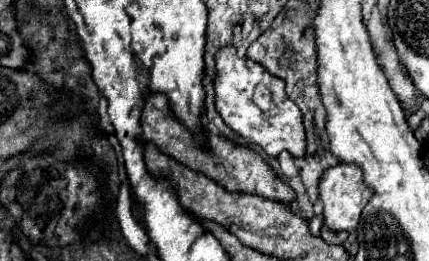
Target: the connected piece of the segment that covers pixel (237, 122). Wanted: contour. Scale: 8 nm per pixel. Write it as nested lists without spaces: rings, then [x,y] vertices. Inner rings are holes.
[[[232,45],[216,55],[216,69],[216,109],[224,123],[242,139],[260,145],[270,157],[276,157],[282,151],[288,151],[292,157],[304,157],[306,131],[302,125],[302,113],[294,101],[288,99],[282,79],[270,75],[256,61],[238,57]]]

